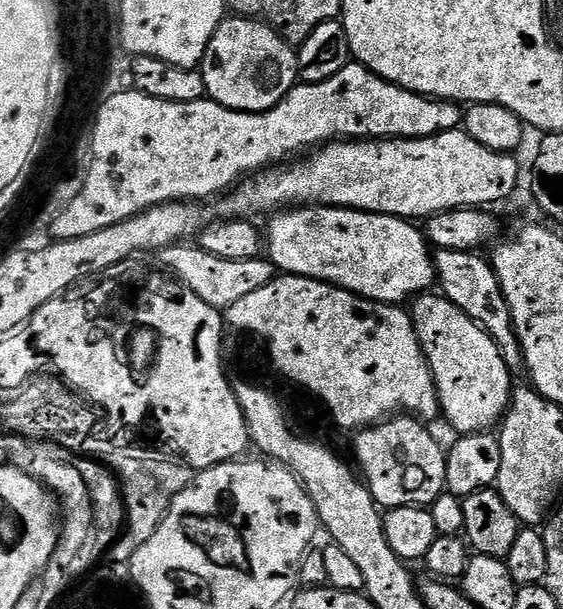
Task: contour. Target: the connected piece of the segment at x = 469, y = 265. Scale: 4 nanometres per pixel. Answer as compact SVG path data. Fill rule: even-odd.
M439 250L434 255L434 274L440 284L441 294L451 299L464 314L476 322L494 339L511 372L523 370L522 347L514 332L514 322L510 320L510 310L506 308L506 298L500 289L493 266L481 259L481 254L472 251Z

